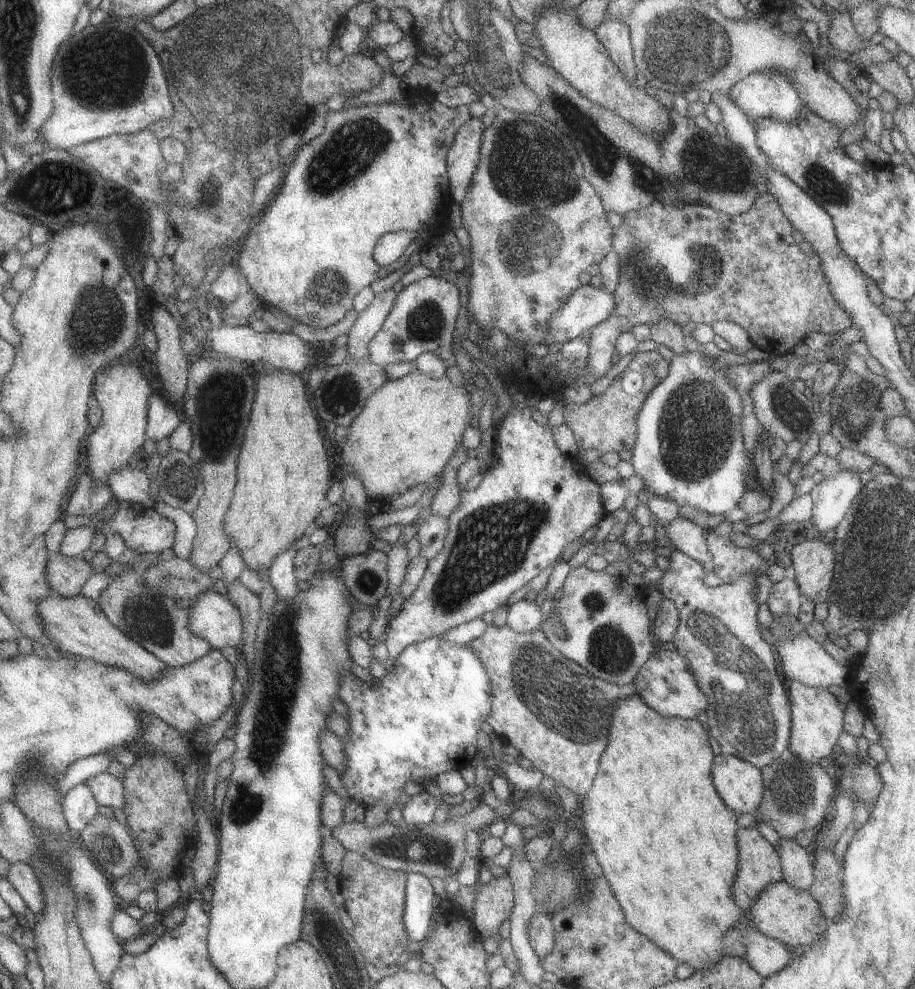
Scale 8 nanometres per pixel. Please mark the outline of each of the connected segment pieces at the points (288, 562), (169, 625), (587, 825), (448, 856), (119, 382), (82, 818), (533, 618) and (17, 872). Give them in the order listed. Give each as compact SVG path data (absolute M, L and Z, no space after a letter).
M305 537L301 542L295 542L287 550L279 553L277 557L271 563L268 570L269 584L275 591L276 598L279 601L285 601L291 599L297 593L297 583L293 572L293 557L297 552L297 549L305 543Z
M155 553L139 554L134 559L139 563L127 572L111 576L111 582L96 601L113 626L136 640L167 667L180 667L201 658L211 648L204 640L187 630L188 608L179 609L174 599L155 594L142 584L142 572L150 564L158 561L157 557Z
M635 694L617 701L610 722L607 746L602 752L590 789L579 800L582 832L589 844L589 849L593 852L601 867L605 880L608 882L621 912L624 914L624 919L639 934L655 944L659 950L667 953L677 962L685 962L687 966L695 971L706 971L721 957L724 957L722 936L740 920L741 916L745 917L745 913L737 906L732 895L738 861L736 814L723 804L723 801L711 786L711 774L709 772L714 755L711 748L709 748L709 734L711 734L711 731L707 725L700 724L695 719L662 717L655 710L651 710L644 702L641 702Z
M477 802L473 811L457 817L454 820L445 819L443 823L421 826L409 826L403 820L397 826L381 824L377 830L365 830L363 826L349 826L341 821L340 825L333 827L331 834L343 845L346 851L361 853L369 862L379 865L381 868L400 870L405 873L419 873L425 878L437 876L439 880L455 878L454 874L466 854L463 846L463 835L468 830L479 831L485 825L501 819L500 811Z
M121 359L95 375L92 395L97 400L102 415L97 427L89 429L83 446L86 454L85 473L90 477L91 483L107 485L110 474L127 467L135 450L146 439L147 397L152 389L136 365L129 364L127 359Z
M83 782L70 788L61 799L61 804L63 818L74 835L93 820L99 807L93 793Z
M527 596L517 602L510 603L506 614L507 626L516 633L528 633L541 625L541 609L539 599Z
M15 861L8 864L4 877L17 891L17 894L21 896L23 902L30 908L34 916L38 917L38 914L42 913L44 902L33 869L26 862Z

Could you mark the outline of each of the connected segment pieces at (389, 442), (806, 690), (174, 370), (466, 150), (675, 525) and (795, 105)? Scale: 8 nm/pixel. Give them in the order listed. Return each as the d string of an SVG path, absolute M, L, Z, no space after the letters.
M411 369L405 376L385 381L363 403L359 414L347 427L345 441L338 452L343 472L353 475L363 486L367 499L385 498L404 493L439 474L448 458L462 452L461 434L469 425L469 400L463 386L453 386L445 376L432 380Z
M786 681L790 702L790 737L788 749L804 763L815 765L821 758L827 760L836 754L837 737L841 734L843 704L838 703L827 689L808 687L799 681Z
M161 302L149 307L149 328L155 332L157 341L155 368L164 389L179 402L183 400L191 359L179 347L181 331L177 327L177 317L170 315Z
M474 118L467 119L456 128L446 154L446 177L452 203L459 204L465 198L478 159L479 143L484 128L479 119Z
M677 516L664 527L664 531L675 549L698 562L704 574L713 575L714 564L706 545L706 534L701 527Z
M759 71L748 74L729 87L728 95L753 123L755 119L761 117L783 119L785 122L794 121L798 117L798 112L803 107L807 107L805 103L799 100L790 82L787 82L783 75L775 71Z

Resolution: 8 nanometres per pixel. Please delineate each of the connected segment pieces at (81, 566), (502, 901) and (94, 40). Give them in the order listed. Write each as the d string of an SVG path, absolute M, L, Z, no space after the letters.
M48 552L47 558L45 574L51 592L60 597L79 595L83 583L93 574L87 556L71 558Z
M508 873L493 877L489 882L475 886L472 906L472 925L481 938L497 935L503 920L510 918L514 905L512 882Z
M117 18L87 26L57 46L50 76L52 109L37 131L37 140L68 151L77 145L109 135L134 133L150 128L159 119L172 115L169 87L159 60L151 45L133 27Z

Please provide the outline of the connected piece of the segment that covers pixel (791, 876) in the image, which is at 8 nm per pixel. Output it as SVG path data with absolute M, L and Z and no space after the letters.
M779 837L776 853L782 866L782 879L797 890L806 891L814 881L812 854L793 839Z

